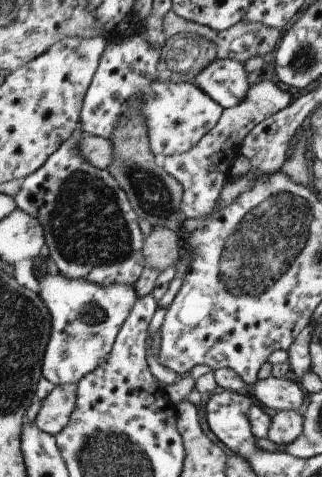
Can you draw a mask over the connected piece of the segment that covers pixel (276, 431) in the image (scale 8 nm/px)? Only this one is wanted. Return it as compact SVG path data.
M302 410L277 412L271 418L268 439L274 445L291 444L303 430Z

